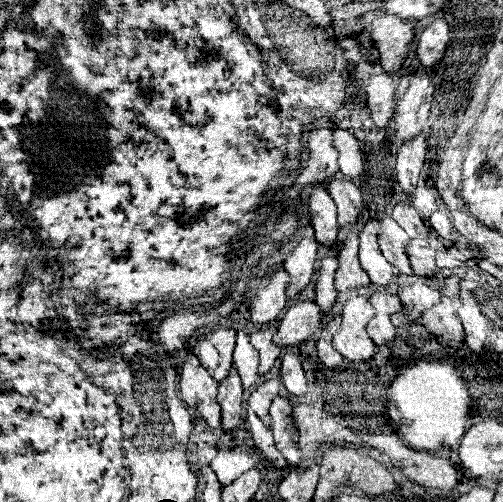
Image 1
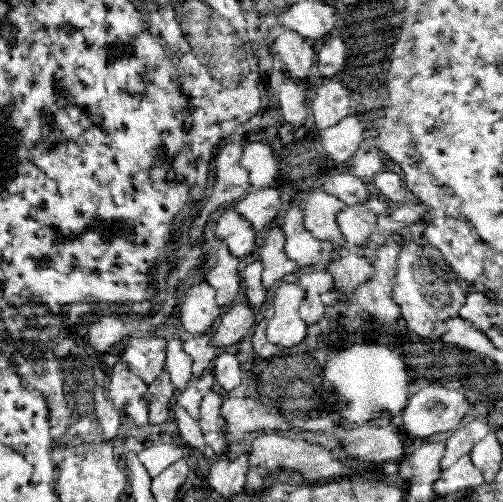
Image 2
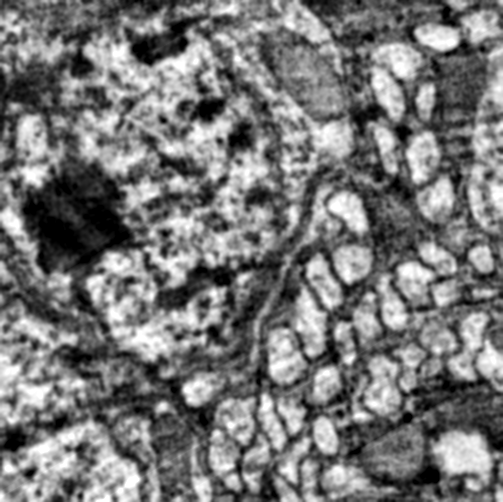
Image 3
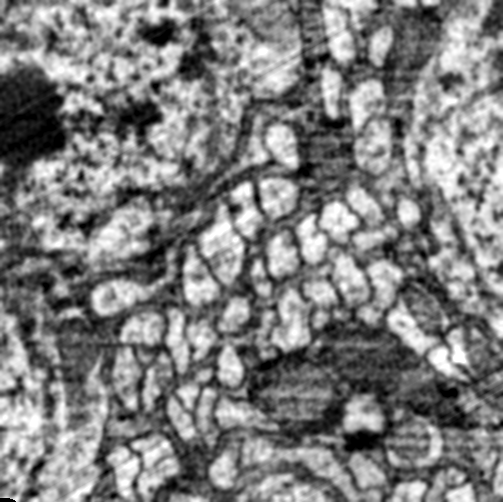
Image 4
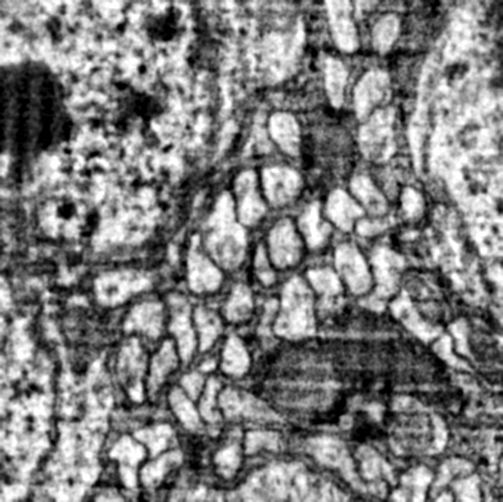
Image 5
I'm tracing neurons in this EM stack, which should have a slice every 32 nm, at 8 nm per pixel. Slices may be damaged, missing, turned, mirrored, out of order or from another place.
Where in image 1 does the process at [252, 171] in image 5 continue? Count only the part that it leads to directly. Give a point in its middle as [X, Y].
[323, 208]

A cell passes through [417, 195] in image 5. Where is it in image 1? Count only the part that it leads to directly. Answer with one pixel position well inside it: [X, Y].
[440, 223]

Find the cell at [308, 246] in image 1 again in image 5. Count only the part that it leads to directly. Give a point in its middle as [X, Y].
[226, 240]

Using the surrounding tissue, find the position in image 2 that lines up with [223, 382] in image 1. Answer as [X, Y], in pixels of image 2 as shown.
[153, 385]

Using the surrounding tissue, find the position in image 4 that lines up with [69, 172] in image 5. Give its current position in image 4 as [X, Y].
[64, 180]

